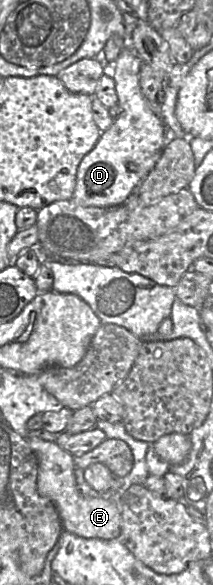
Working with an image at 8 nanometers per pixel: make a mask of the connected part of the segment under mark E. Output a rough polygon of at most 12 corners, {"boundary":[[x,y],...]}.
{"boundary":[[37,437],[38,492],[64,530],[111,540],[122,531],[115,497],[83,495],[74,455]]}

